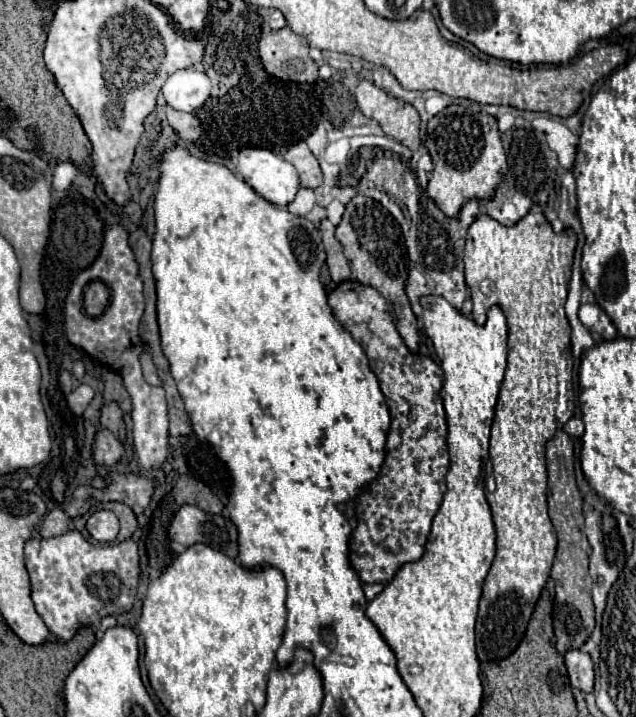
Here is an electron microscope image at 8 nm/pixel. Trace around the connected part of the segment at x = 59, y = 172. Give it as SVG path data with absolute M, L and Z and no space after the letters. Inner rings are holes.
M71 162L57 164L53 170L53 188L67 190L71 186L71 182L77 178L77 174L79 174L79 170L75 164L71 164Z

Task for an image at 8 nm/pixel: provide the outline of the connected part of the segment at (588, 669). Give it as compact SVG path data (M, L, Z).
M567 650L565 652L565 666L567 666L569 682L573 688L579 688L583 692L593 690L593 660L587 652Z

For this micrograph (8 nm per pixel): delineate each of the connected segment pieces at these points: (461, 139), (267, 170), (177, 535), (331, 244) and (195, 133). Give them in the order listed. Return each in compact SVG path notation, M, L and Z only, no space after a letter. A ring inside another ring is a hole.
M451 104L427 124L425 146L433 158L433 172L429 178L429 196L439 204L447 216L457 216L463 202L471 196L491 196L501 172L507 172L507 154L501 144L495 116L475 112L463 104Z
M267 148L241 150L237 170L261 198L275 206L287 206L299 190L297 170Z
M181 506L169 526L169 538L183 546L193 546L197 542L223 552L225 556L237 560L237 526L217 514L207 514L197 506Z
M323 218L321 220L321 238L323 238L323 244L325 244L325 252L327 252L327 266L329 266L329 272L331 272L331 280L333 282L345 282L349 278L349 262L343 254L343 248L339 244L339 240L335 238L335 226Z
M167 106L167 120L169 120L171 128L187 142L195 142L201 136L199 120L189 112L179 112L179 110Z

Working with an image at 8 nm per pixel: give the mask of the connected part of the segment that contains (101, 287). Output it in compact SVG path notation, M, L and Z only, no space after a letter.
M95 280L95 282L89 282L85 286L85 294L83 294L83 306L85 306L85 312L89 316L99 316L105 306L109 304L109 288L101 282L101 280Z

